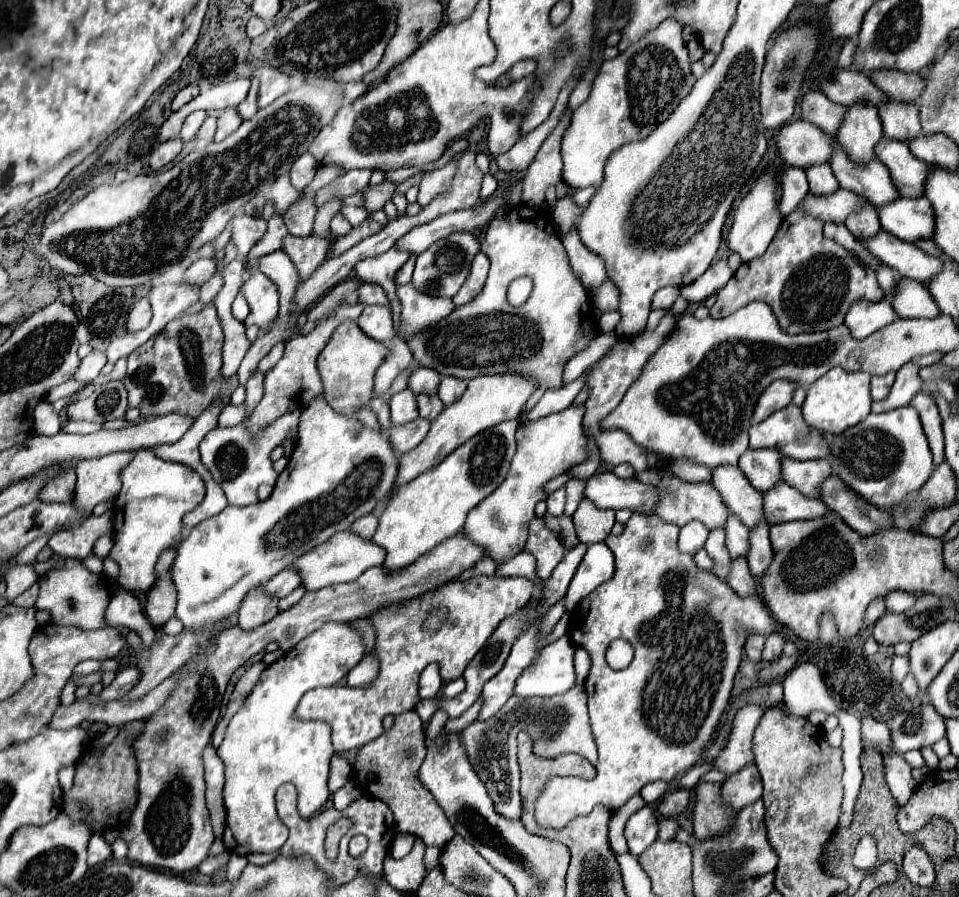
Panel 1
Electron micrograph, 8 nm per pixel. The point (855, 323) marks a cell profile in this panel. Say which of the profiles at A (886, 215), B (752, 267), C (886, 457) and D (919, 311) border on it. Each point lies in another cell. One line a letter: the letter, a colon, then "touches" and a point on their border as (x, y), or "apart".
A: apart
B: touches (860, 300)
C: apart
D: touches (892, 307)

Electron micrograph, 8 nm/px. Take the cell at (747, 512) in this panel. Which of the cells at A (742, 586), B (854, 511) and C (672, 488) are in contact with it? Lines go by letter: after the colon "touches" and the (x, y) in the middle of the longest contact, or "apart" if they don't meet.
A: apart
B: apart
C: touches (720, 496)

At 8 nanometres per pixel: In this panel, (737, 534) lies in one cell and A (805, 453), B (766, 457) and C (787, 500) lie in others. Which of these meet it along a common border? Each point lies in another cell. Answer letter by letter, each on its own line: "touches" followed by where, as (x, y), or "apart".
A: apart
B: apart
C: apart

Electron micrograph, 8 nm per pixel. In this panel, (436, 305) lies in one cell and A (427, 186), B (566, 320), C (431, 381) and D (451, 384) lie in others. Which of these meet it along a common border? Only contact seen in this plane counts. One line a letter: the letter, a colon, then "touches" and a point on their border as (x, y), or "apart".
A: apart
B: touches (430, 325)
C: apart
D: apart

